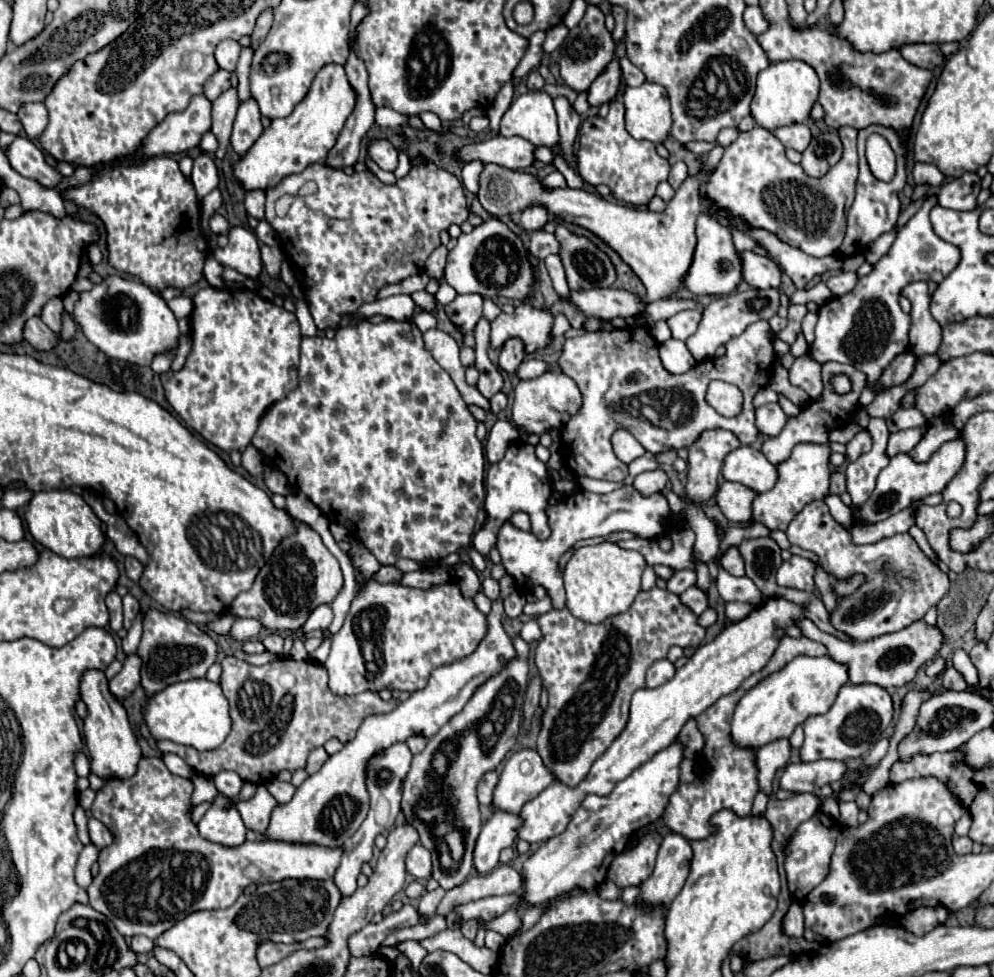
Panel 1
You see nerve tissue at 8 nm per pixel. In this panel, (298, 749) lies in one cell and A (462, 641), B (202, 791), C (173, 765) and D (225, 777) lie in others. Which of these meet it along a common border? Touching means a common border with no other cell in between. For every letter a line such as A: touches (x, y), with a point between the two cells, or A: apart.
A: touches (343, 695)
B: touches (204, 773)
C: touches (180, 758)
D: touches (230, 770)

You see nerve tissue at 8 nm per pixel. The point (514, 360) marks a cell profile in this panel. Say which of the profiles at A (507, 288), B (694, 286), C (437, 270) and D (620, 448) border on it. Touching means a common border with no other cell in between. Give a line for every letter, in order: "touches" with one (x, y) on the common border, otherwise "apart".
A: apart
B: apart
C: apart
D: apart

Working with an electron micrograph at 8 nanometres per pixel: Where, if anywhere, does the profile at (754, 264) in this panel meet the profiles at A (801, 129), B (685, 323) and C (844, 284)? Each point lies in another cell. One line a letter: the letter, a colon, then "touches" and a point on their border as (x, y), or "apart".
A: apart
B: apart
C: apart

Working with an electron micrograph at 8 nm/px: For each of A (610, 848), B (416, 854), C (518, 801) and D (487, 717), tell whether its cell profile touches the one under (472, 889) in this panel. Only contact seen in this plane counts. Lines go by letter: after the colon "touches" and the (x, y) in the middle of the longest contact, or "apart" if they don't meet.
A: touches (522, 882)
B: apart
C: apart
D: touches (460, 883)

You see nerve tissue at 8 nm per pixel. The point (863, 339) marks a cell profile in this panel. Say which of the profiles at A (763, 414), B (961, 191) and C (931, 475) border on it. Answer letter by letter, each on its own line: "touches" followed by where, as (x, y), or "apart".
A: apart
B: touches (936, 196)
C: apart

